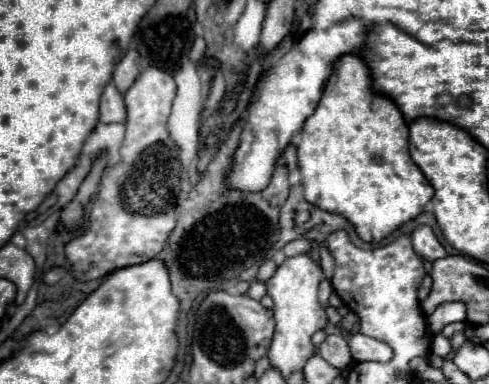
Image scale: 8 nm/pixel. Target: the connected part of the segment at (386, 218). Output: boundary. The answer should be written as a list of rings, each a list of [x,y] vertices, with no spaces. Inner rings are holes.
[[[345,54],[335,62],[333,74],[325,84],[317,110],[305,120],[297,154],[305,200],[325,212],[337,212],[339,216],[345,216],[355,226],[363,242],[377,244],[423,212],[425,204],[433,198],[433,186],[409,156],[409,128],[403,114],[389,98],[381,98],[381,94],[371,90],[369,76],[367,64],[357,56]]]

